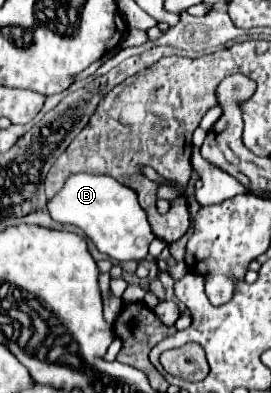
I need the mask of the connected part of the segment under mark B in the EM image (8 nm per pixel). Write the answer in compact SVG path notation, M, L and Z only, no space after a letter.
M72 174L62 190L46 202L46 208L56 222L80 228L94 242L94 246L114 262L144 260L150 242L156 238L146 220L146 212L138 204L136 192L116 182L112 176Z

